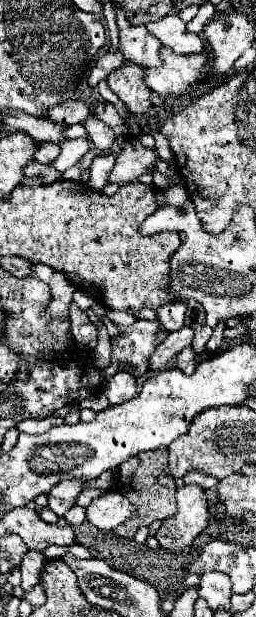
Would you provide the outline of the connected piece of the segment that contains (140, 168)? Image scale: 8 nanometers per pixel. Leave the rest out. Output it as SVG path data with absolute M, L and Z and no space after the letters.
M138 140L126 144L122 152L116 156L114 168L108 174L108 182L126 184L138 180L140 174L150 172L148 168L156 166L156 150L144 148Z

